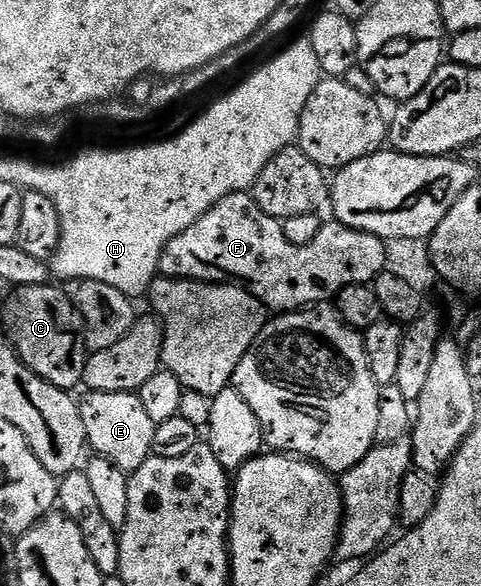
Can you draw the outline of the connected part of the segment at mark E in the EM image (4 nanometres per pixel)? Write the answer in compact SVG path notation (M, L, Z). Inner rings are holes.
M138 392L133 393L93 393L79 401L81 419L85 423L87 444L92 454L109 459L128 475L135 473L152 456L155 424L149 419L145 406L141 404Z

